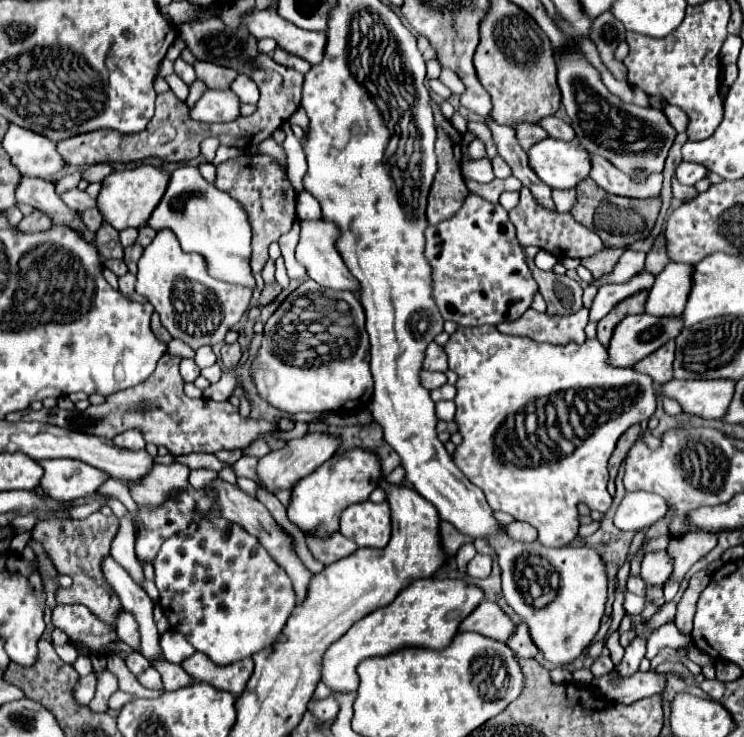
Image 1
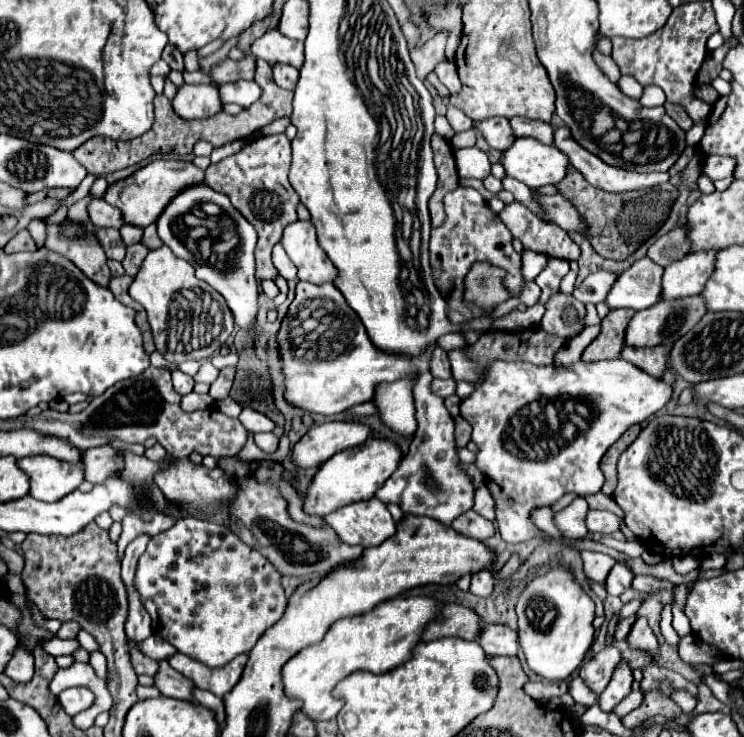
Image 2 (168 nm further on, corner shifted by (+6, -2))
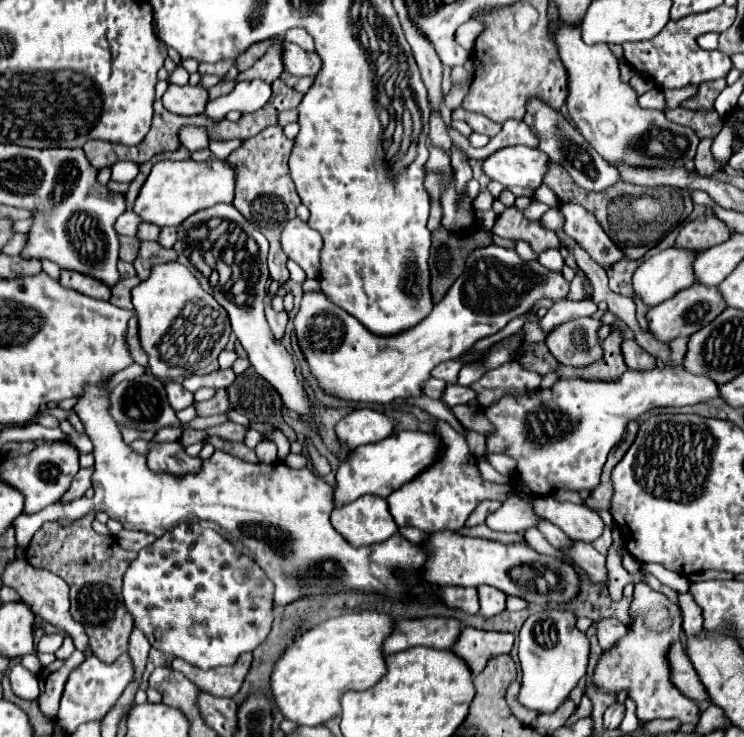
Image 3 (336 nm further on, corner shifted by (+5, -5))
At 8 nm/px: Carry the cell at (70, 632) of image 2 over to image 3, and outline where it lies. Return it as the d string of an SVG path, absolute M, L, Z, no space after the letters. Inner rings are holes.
M54 632L54 634L42 636L36 650L38 650L38 652L52 652L52 654L54 654L60 646L62 646L62 634L60 634L60 632Z

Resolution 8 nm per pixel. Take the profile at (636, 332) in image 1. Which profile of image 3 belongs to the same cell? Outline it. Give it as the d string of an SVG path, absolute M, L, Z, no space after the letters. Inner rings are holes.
M692 284L690 288L674 294L670 300L654 306L646 314L646 318L648 318L648 326L650 326L652 336L660 342L670 342L672 338L678 338L678 336L692 336L694 332L698 332L700 328L710 324L722 310L726 310L726 302L722 300L718 286Z

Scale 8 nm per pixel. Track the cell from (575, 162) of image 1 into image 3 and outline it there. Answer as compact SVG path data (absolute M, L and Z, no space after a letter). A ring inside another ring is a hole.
M510 146L494 152L482 162L482 170L490 180L500 182L504 188L520 186L520 188L538 188L542 184L542 176L548 170L548 156L540 152L538 148L528 148L528 146Z

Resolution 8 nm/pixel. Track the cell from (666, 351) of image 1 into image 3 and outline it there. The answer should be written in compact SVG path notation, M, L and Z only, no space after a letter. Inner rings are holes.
M634 340L622 342L622 356L630 370L650 370L656 366L654 356L648 354L646 350L642 350Z

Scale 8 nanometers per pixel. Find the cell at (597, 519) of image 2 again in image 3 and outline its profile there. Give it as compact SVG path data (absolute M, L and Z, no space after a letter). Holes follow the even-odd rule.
M538 496L534 512L556 524L572 540L594 542L604 530L600 516L584 504L578 506L572 502L558 502L552 496Z

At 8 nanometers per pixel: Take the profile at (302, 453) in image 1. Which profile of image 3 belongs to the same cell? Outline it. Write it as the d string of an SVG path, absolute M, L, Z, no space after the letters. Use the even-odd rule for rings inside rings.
M360 408L344 416L336 424L338 440L348 444L350 448L358 448L370 442L380 442L396 430L396 420L386 416L384 412L376 412L372 408Z

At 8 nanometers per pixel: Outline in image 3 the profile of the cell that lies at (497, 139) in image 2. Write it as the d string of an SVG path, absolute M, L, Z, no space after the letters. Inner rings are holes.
M464 108L454 110L454 112L452 112L452 118L454 118L454 120L464 120L474 132L486 134L486 136L490 136L490 138L496 136L498 130L502 128L500 124L492 122L490 118L486 118L486 116L482 116L482 114L476 114L476 112L468 112L468 110L464 110Z

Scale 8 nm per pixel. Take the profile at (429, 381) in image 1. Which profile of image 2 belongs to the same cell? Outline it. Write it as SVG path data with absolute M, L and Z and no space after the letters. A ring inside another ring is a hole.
M433 379L431 381L431 389L433 393L437 393L439 397L449 397L455 393L455 381L453 379Z

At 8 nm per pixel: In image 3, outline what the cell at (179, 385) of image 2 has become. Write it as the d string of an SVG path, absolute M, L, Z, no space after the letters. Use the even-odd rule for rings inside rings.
M166 382L166 394L168 394L170 406L172 406L176 412L188 408L188 406L194 402L192 392L184 390L182 384L178 384L178 382Z

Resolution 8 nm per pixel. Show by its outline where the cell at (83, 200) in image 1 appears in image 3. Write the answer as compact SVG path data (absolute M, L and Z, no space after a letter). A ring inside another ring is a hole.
M126 210L118 220L116 220L116 232L122 236L136 236L138 226L140 226L140 216L136 216L132 210Z

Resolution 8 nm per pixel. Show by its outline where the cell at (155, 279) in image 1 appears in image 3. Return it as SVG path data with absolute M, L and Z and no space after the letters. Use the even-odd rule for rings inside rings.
M180 262L158 264L148 280L132 290L132 302L138 316L138 336L148 354L148 366L160 380L188 378L206 368L224 350L230 336L226 310L202 290L194 274Z

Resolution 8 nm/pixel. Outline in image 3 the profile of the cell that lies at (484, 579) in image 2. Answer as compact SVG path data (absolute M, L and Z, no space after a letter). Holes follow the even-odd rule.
M480 586L478 594L480 594L480 614L482 616L492 618L506 610L506 594L500 592L498 588Z

